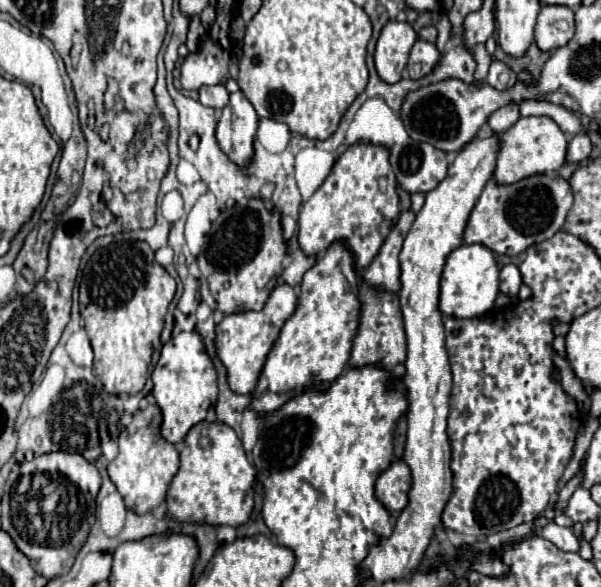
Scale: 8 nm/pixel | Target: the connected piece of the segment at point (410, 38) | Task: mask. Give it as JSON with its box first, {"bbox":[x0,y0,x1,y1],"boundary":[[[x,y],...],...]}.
{"bbox":[375,20,417,80],"boundary":[[[389,20],[377,40],[375,68],[383,80],[399,80],[409,60],[409,52],[417,40],[417,32],[409,22]]]}

